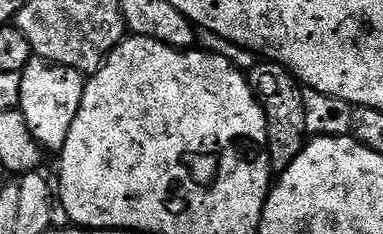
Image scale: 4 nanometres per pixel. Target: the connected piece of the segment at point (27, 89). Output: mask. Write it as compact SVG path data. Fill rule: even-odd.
M34 57L24 66L20 76L22 89L18 109L26 117L26 125L30 125L34 141L38 141L45 152L59 153L66 145L66 137L70 137L70 125L74 125L74 117L78 117L78 105L82 105L86 82L85 75L69 67L60 67L57 63L48 63Z

